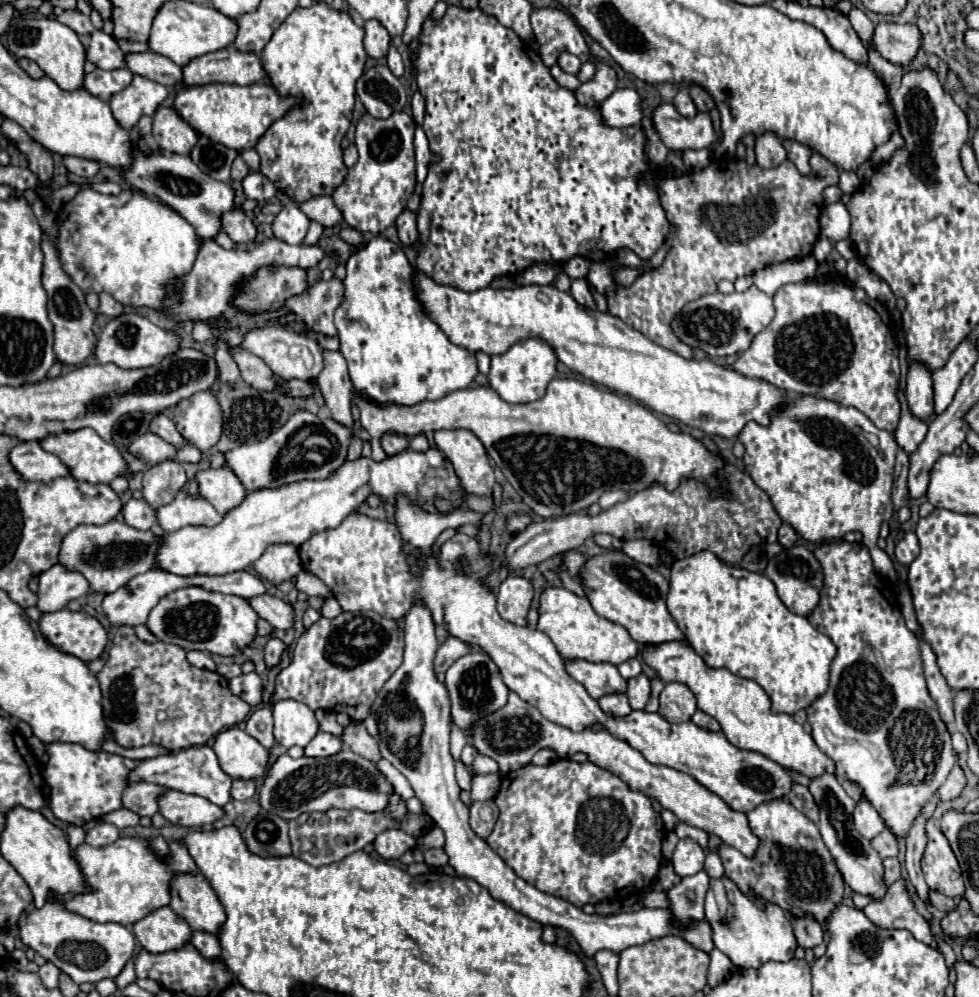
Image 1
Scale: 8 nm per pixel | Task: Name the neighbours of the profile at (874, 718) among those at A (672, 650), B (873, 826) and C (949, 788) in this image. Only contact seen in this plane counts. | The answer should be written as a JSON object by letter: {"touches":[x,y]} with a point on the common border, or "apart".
{"A":{"touches":[820,750]},"B":{"touches":[876,811]},"C":{"touches":[945,781]}}

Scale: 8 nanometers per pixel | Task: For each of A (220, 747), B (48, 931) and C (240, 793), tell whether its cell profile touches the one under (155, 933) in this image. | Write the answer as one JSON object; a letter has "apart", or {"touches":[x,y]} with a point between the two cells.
{"A":"apart","B":{"touches":[134,936]},"C":"apart"}

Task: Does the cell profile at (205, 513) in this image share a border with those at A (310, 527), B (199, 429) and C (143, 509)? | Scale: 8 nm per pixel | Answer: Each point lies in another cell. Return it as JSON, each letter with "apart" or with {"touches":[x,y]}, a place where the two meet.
{"A":{"touches":[193,525]},"B":"apart","C":{"touches":[156,518]}}

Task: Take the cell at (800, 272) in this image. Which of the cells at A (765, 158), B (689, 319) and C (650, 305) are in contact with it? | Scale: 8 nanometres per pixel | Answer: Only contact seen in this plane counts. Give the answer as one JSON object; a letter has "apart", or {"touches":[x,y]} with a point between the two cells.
{"A":"apart","B":{"touches":[760,290]},"C":{"touches":[780,262]}}

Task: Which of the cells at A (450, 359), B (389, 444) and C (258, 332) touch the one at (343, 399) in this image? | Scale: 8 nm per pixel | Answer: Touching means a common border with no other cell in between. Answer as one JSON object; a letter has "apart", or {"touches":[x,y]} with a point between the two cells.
{"A":{"touches":[347,369]},"B":"apart","C":{"touches":[321,365]}}

